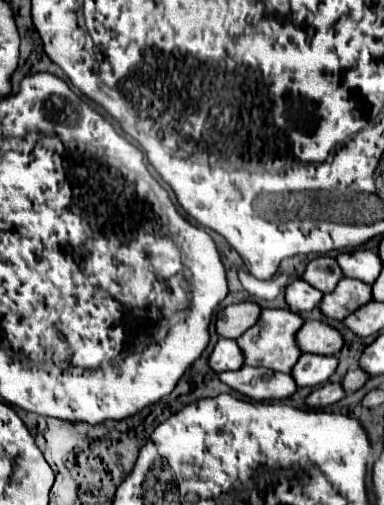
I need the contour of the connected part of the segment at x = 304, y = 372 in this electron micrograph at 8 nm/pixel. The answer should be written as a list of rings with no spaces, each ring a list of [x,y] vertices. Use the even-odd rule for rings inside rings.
[[[302,354],[292,374],[300,388],[304,386],[320,386],[328,382],[328,378],[336,372],[338,358],[336,356],[318,356],[318,354]]]

